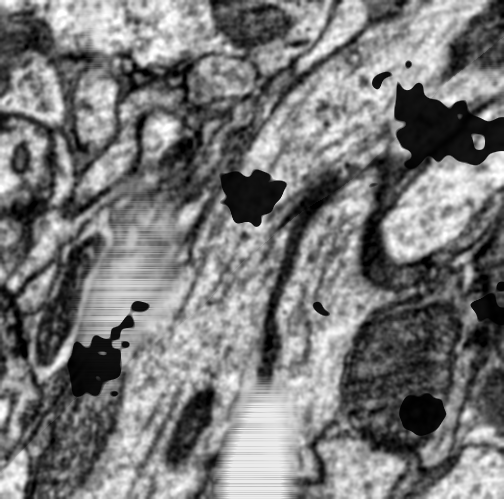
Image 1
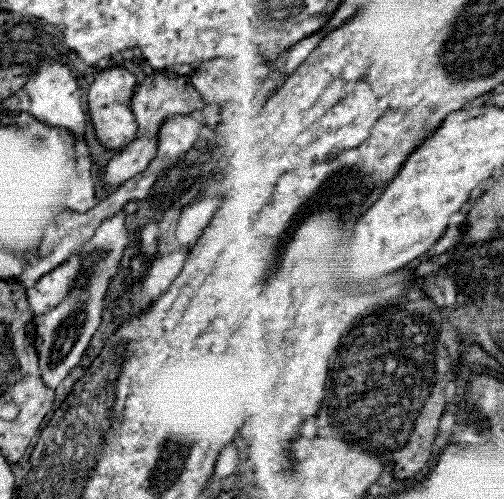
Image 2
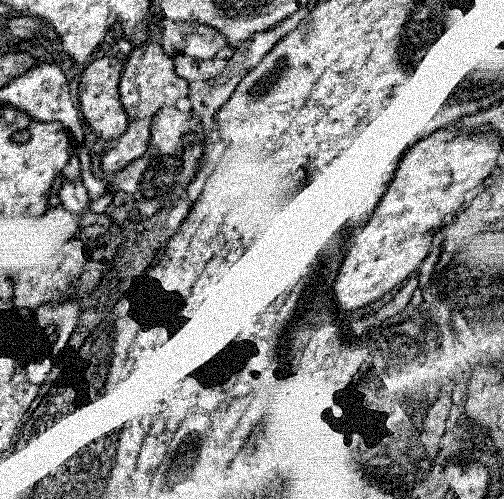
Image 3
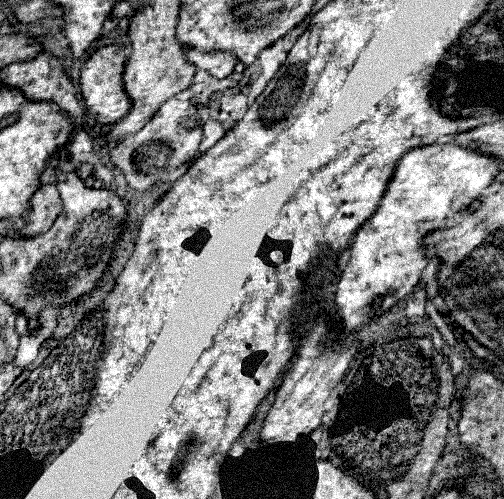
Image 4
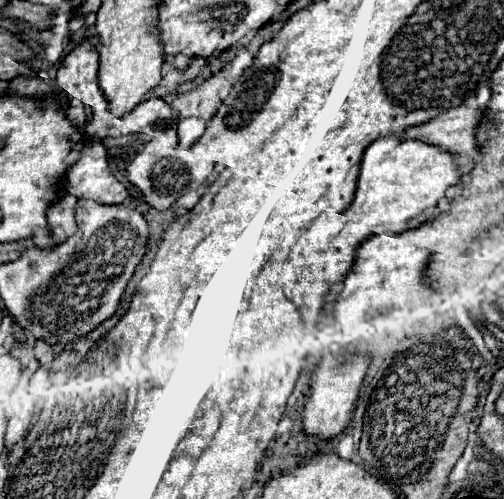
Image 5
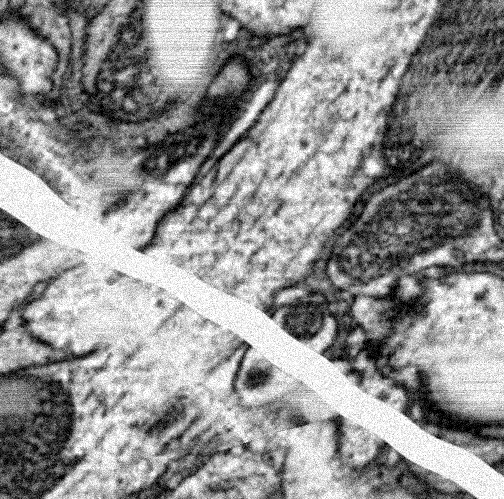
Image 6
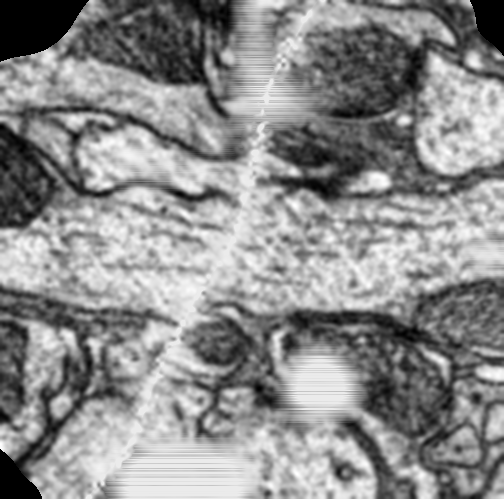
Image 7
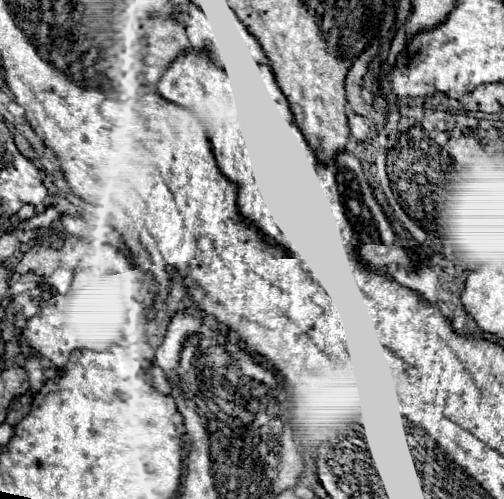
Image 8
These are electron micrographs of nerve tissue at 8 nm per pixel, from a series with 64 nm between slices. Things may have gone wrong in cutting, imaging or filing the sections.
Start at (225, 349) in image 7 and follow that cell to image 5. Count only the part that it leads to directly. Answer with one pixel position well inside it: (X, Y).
(180, 157)

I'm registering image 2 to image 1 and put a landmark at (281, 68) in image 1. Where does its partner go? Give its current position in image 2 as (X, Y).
(294, 44)

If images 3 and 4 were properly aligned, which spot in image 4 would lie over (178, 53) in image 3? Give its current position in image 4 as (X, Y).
(186, 48)

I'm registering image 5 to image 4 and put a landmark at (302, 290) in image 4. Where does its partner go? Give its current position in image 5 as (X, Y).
(304, 290)

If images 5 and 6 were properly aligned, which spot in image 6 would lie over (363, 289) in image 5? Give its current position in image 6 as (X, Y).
(153, 197)

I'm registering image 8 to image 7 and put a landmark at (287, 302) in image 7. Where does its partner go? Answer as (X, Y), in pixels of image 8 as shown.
(220, 313)

